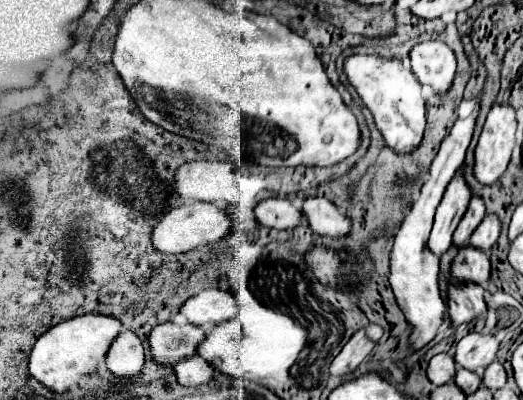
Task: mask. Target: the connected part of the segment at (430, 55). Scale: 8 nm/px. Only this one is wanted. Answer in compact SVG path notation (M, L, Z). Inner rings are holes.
M428 39L416 43L410 51L412 71L420 83L430 83L434 93L450 89L456 71L454 51L440 39Z

